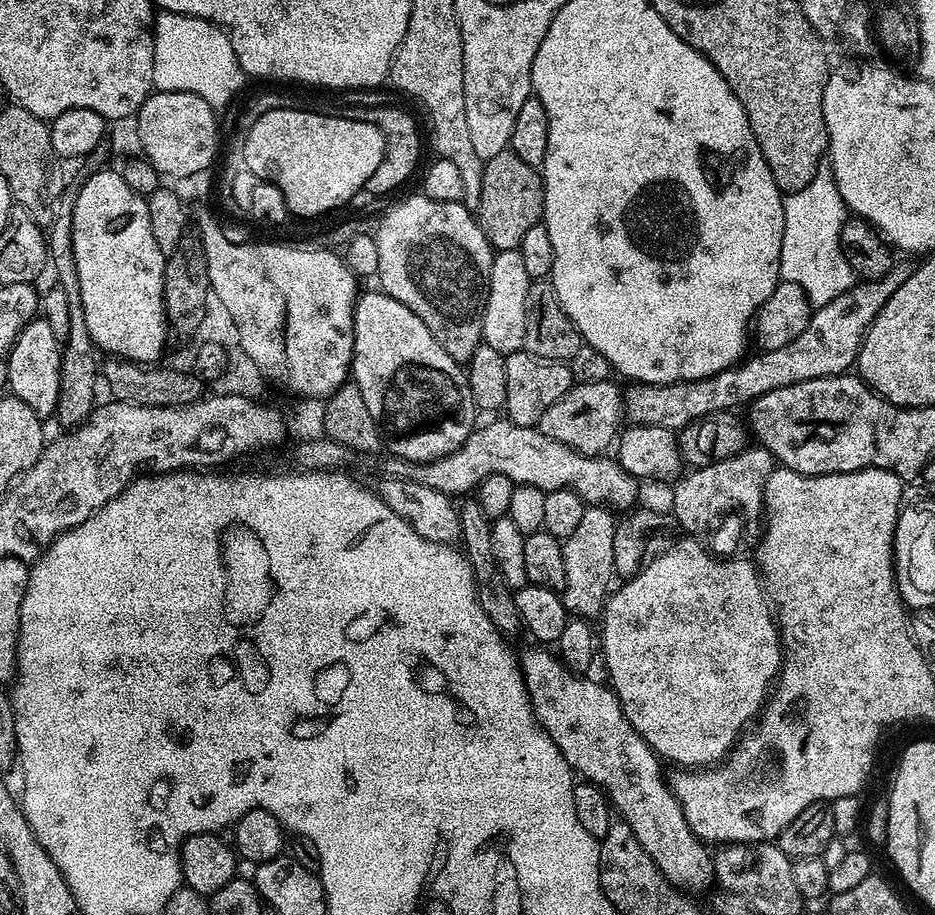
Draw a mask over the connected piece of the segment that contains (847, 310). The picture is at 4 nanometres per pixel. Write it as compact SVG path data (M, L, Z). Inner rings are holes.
M897 263L888 269L888 273L878 280L864 280L853 283L851 292L843 292L834 302L819 305L813 311L810 322L794 342L786 342L786 346L778 350L769 352L757 351L756 356L749 355L741 359L739 364L722 370L718 374L710 374L706 378L697 380L679 380L673 384L642 384L639 382L629 383L623 389L624 411L623 419L629 425L635 426L645 424L646 426L662 426L673 430L683 430L687 424L692 424L696 420L701 420L707 416L713 416L716 412L732 412L743 406L748 406L760 395L768 394L772 390L779 390L795 383L807 382L811 379L822 379L827 376L842 375L849 371L852 364L855 365L860 358L860 348L864 345L864 336L868 333L868 328L874 322L874 318L886 306L886 302L906 282L906 278L912 273L913 265Z

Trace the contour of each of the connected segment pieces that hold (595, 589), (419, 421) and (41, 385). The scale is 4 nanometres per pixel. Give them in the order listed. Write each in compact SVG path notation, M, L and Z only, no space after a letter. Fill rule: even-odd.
M603 506L585 507L582 522L574 529L574 534L562 541L562 566L564 583L562 599L569 617L595 621L603 613L606 597L609 595L608 583L614 580L614 530L617 517Z
M383 290L359 297L352 314L354 346L351 379L362 390L385 449L403 460L423 464L462 446L474 421L465 369L426 330L422 318Z
M42 318L31 320L18 334L14 346L8 351L8 385L11 395L16 396L34 414L41 418L55 417L60 393L60 353L62 341L54 338L54 330L50 330L50 322Z

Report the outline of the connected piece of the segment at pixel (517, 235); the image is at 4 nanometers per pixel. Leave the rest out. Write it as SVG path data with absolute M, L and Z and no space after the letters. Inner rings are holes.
M510 150L494 154L484 161L482 190L474 215L482 234L488 239L496 252L505 252L511 248L519 249L522 234L530 226L541 223L544 214L544 185L542 176L533 165L522 162Z

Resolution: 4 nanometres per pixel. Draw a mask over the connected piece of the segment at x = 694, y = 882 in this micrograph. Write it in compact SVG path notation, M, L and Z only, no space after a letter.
M531 646L518 656L518 667L522 677L523 691L527 692L530 701L531 715L536 717L536 723L542 729L545 737L551 740L553 748L558 749L560 757L568 763L569 769L576 772L577 777L587 783L595 784L605 796L609 805L618 811L619 819L625 820L642 850L650 854L654 866L670 881L675 888L688 894L700 892L714 880L714 856L690 830L686 816L682 814L682 806L676 801L671 787L660 777L661 761L655 752L649 748L646 741L637 734L634 726L624 717L620 709L620 700L611 687L599 684L596 680L587 680L584 674L569 670L559 655L553 654L547 647Z

